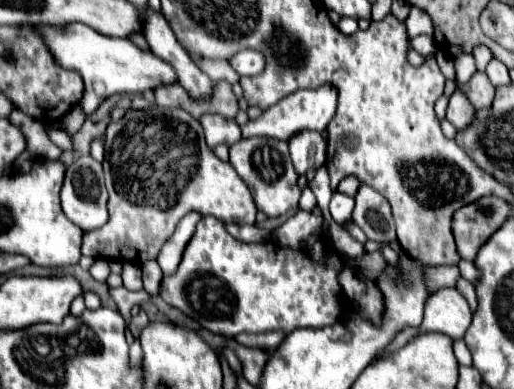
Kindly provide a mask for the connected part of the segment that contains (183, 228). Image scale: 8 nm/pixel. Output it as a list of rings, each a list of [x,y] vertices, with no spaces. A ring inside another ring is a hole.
[[[188,213],[178,223],[174,235],[162,245],[156,261],[158,261],[158,265],[160,265],[160,269],[162,269],[164,275],[170,275],[178,267],[180,257],[182,257],[188,241],[190,241],[190,237],[194,235],[194,229],[196,229],[196,223],[198,221],[200,221],[200,215],[198,213]]]

